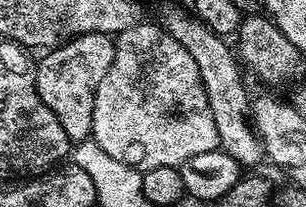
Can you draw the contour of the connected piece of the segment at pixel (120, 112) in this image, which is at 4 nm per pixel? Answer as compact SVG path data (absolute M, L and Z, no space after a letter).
M138 23L114 36L113 65L109 65L109 73L105 73L101 85L97 85L91 126L91 138L101 149L105 149L105 153L109 153L109 157L141 172L157 169L161 165L182 168L183 163L197 153L209 153L219 147L219 134L197 61L189 57L181 44L171 39L168 31L151 23Z

